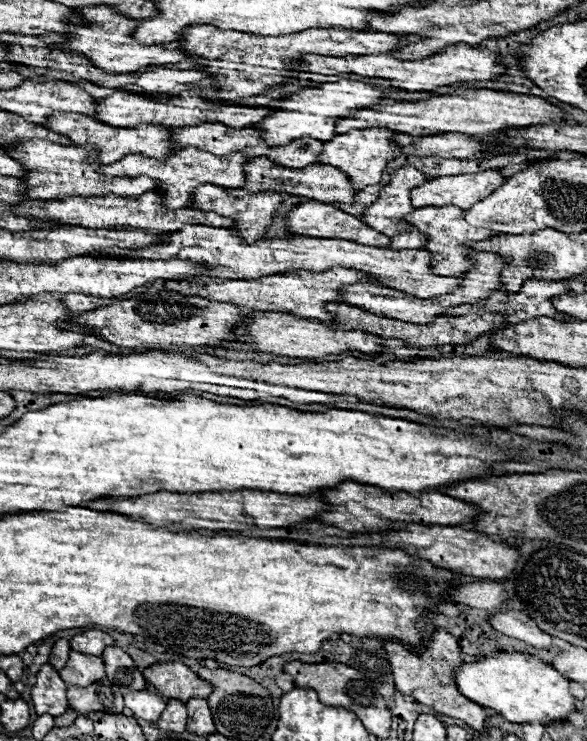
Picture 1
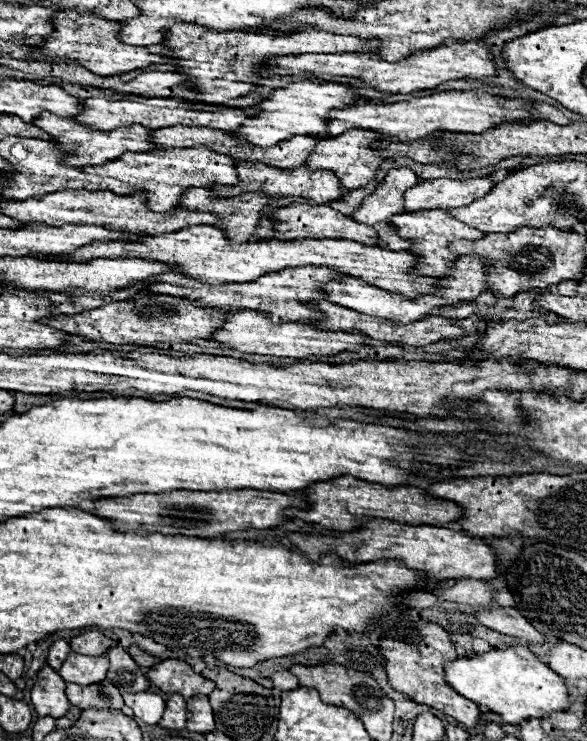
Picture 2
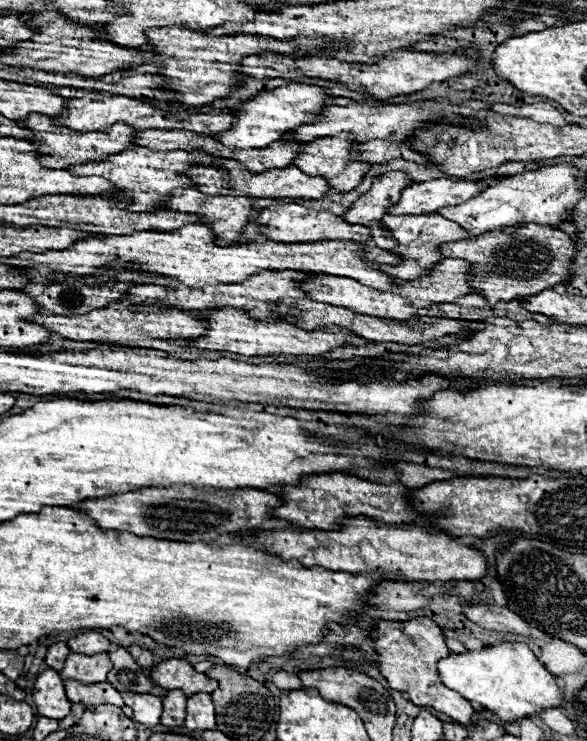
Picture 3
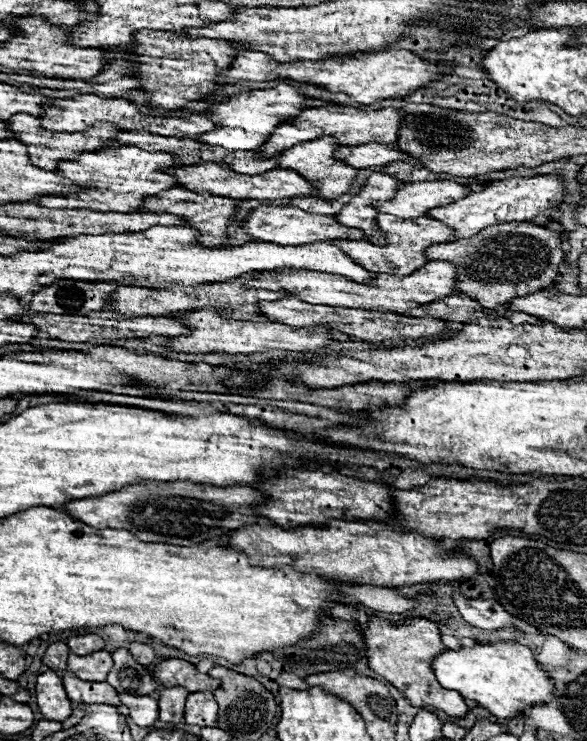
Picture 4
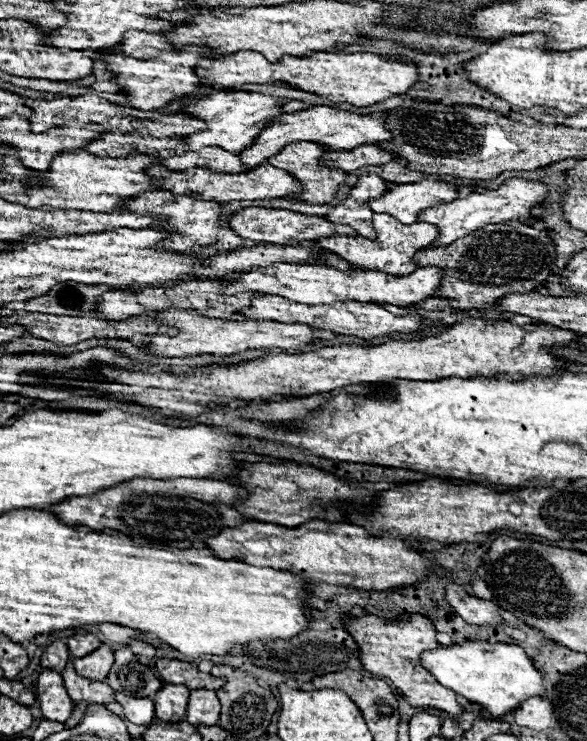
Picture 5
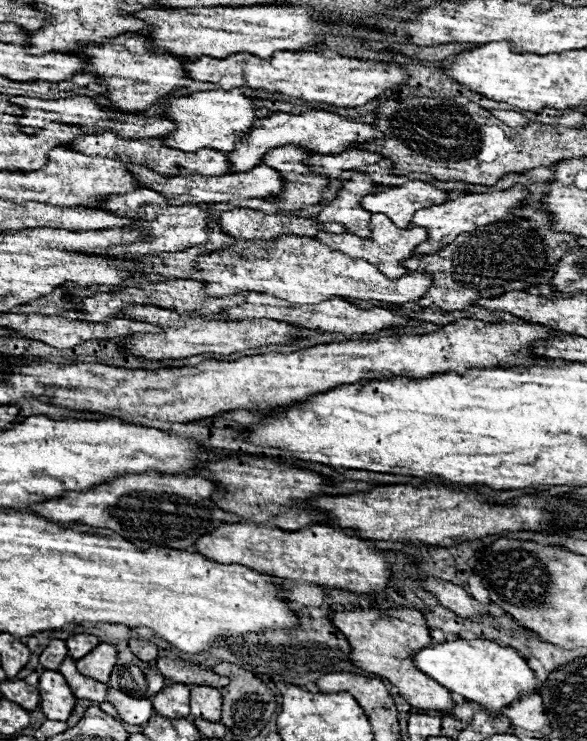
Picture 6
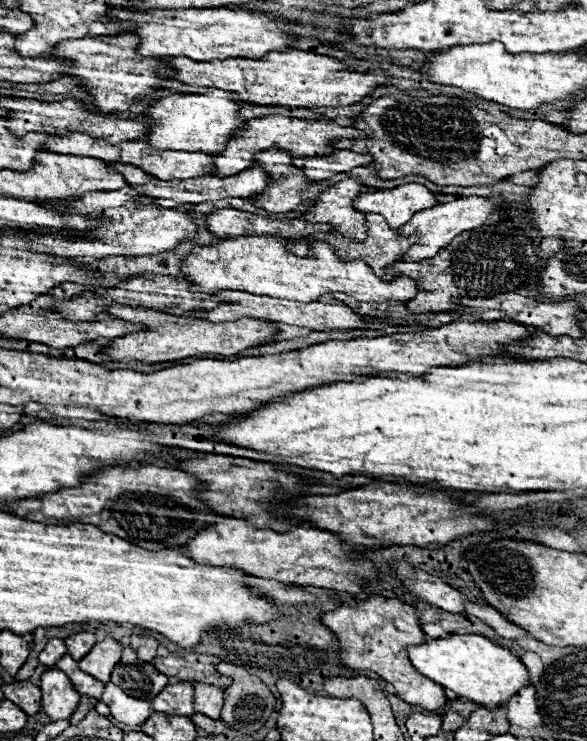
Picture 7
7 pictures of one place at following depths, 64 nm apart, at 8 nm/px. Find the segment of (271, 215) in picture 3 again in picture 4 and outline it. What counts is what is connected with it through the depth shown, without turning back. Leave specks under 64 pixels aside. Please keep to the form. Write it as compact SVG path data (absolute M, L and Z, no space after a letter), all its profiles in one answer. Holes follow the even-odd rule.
M260 206L260 208L252 210L242 220L240 226L256 242L274 242L280 246L292 246L292 244L298 246L298 244L306 244L306 242L324 242L324 240L360 240L360 238L364 238L362 230L340 226L332 216L308 214L308 212L292 208L292 206Z

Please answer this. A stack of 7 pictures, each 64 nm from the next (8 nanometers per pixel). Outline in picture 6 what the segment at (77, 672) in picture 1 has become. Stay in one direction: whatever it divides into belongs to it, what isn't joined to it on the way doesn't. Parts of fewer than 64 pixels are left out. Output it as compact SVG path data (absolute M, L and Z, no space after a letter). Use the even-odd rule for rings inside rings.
M100 642L98 648L94 648L94 652L90 652L90 656L84 656L82 660L76 660L78 672L82 672L84 676L90 676L98 682L108 684L110 672L114 668L118 660L118 650L114 644L108 642Z

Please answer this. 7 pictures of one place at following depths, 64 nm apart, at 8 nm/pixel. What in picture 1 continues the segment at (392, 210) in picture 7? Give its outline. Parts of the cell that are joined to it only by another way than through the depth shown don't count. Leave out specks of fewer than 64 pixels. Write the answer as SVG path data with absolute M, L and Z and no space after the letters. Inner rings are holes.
M500 170L432 178L410 192L412 208L458 206L468 210L472 204L484 200L490 192L494 192L494 188L498 188L504 180L506 178L500 176Z

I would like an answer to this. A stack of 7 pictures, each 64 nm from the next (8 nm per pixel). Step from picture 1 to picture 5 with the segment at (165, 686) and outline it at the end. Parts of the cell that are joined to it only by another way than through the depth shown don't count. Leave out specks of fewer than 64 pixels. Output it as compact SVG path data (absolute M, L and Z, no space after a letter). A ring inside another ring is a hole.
M158 658L156 660L156 674L166 684L184 684L190 690L196 690L196 688L220 690L226 684L222 678L214 678L212 674L204 674L193 663L182 660Z

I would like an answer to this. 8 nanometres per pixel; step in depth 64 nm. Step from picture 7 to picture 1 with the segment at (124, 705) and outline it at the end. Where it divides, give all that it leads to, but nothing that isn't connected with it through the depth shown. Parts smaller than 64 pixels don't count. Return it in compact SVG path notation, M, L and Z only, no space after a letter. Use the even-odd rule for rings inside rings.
M132 690L128 694L124 694L124 704L126 708L130 708L134 712L136 718L142 718L146 722L156 722L162 714L162 710L166 708L166 702L162 696L150 694L146 690Z

